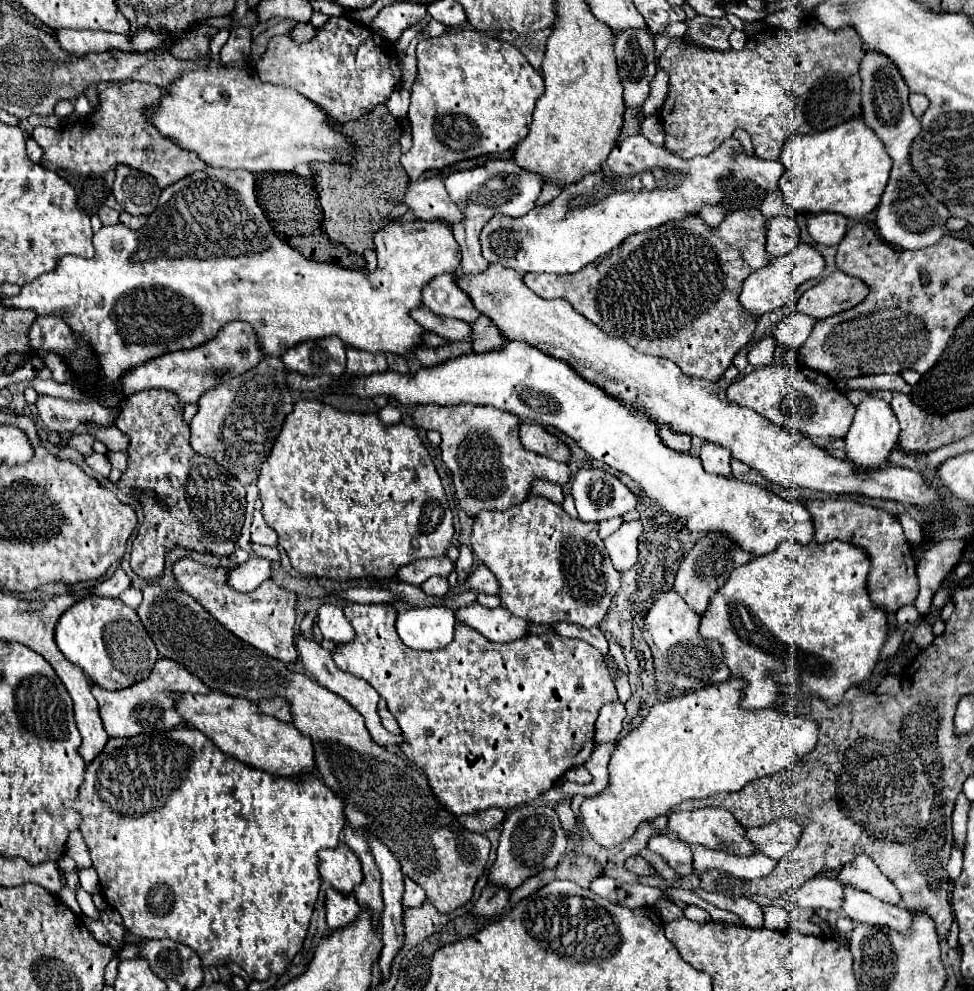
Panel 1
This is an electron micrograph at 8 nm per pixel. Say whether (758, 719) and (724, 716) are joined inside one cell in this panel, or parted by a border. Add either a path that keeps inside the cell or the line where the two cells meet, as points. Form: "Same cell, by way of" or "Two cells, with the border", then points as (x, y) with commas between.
Same cell, by way of (747, 730)

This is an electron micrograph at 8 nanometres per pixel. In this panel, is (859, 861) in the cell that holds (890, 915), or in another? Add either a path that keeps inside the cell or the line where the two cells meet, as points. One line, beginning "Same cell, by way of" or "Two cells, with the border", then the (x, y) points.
Two cells, with the border (843, 887), (860, 889), (862, 892), (867, 892), (870, 896), (894, 906), (900, 904)

